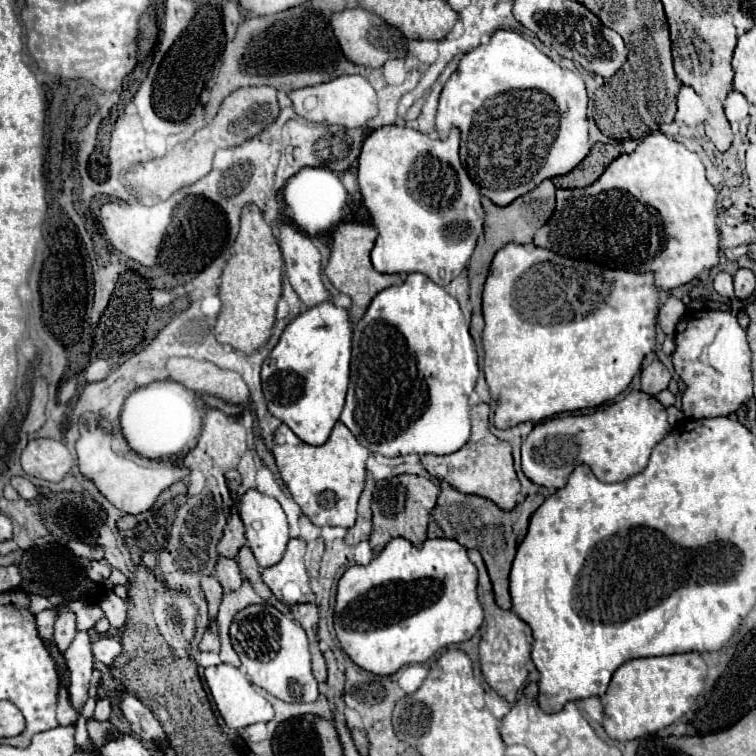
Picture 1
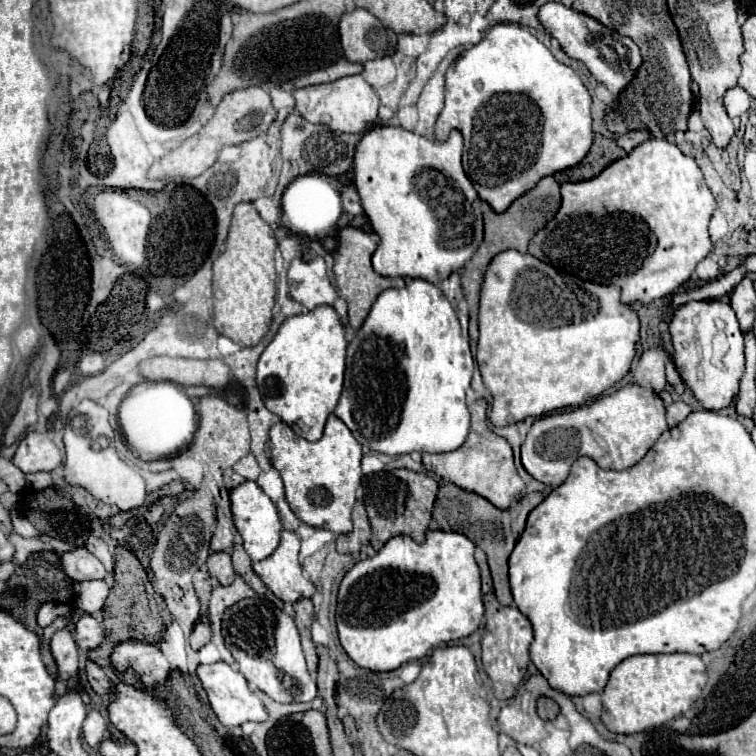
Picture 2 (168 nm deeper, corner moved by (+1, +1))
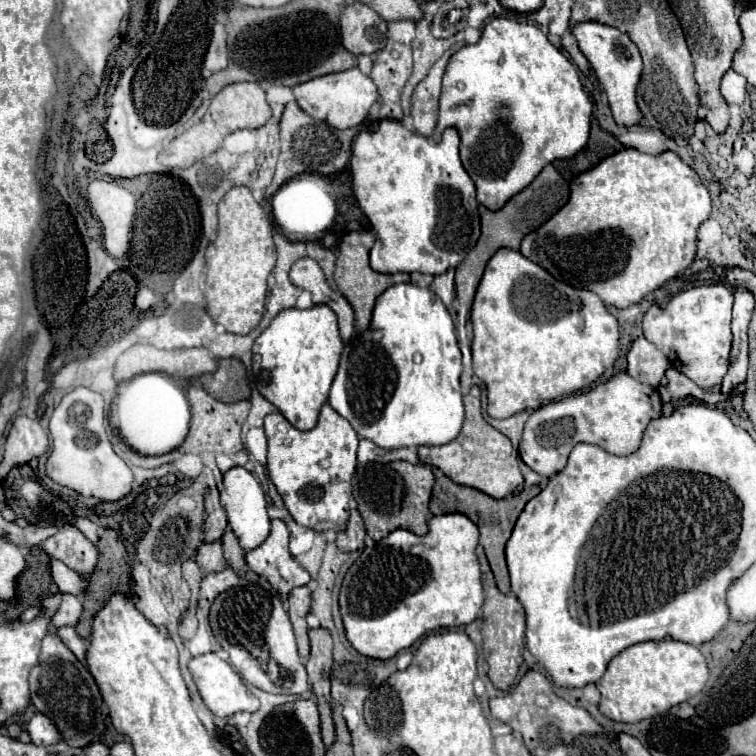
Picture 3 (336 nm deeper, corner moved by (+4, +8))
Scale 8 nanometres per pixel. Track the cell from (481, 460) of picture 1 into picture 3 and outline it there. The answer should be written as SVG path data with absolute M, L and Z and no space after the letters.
M473 388L469 394L463 396L465 402L465 422L459 436L443 446L419 446L419 460L429 466L437 466L443 470L455 484L477 488L493 498L505 498L507 494L515 492L517 486L523 484L523 476L517 464L517 452L511 446L509 438L489 426L481 416L481 402L479 402L479 388Z

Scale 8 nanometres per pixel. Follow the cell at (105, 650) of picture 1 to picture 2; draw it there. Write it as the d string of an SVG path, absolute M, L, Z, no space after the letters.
M78 615L76 617L76 643L82 649L98 649L104 643L104 627L96 617Z

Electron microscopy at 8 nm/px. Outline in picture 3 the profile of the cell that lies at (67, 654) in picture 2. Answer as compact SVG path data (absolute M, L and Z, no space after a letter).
M47 634L43 638L39 664L29 674L29 688L31 704L59 728L61 742L71 744L73 748L85 748L103 738L107 708L99 694L99 688L89 670L59 640L59 636Z

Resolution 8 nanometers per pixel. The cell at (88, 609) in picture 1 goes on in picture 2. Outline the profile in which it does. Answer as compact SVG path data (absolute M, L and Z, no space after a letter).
M44 603L38 611L38 625L40 627L48 627L52 625L54 619L58 617L74 617L76 609L70 605L62 605L62 603Z

